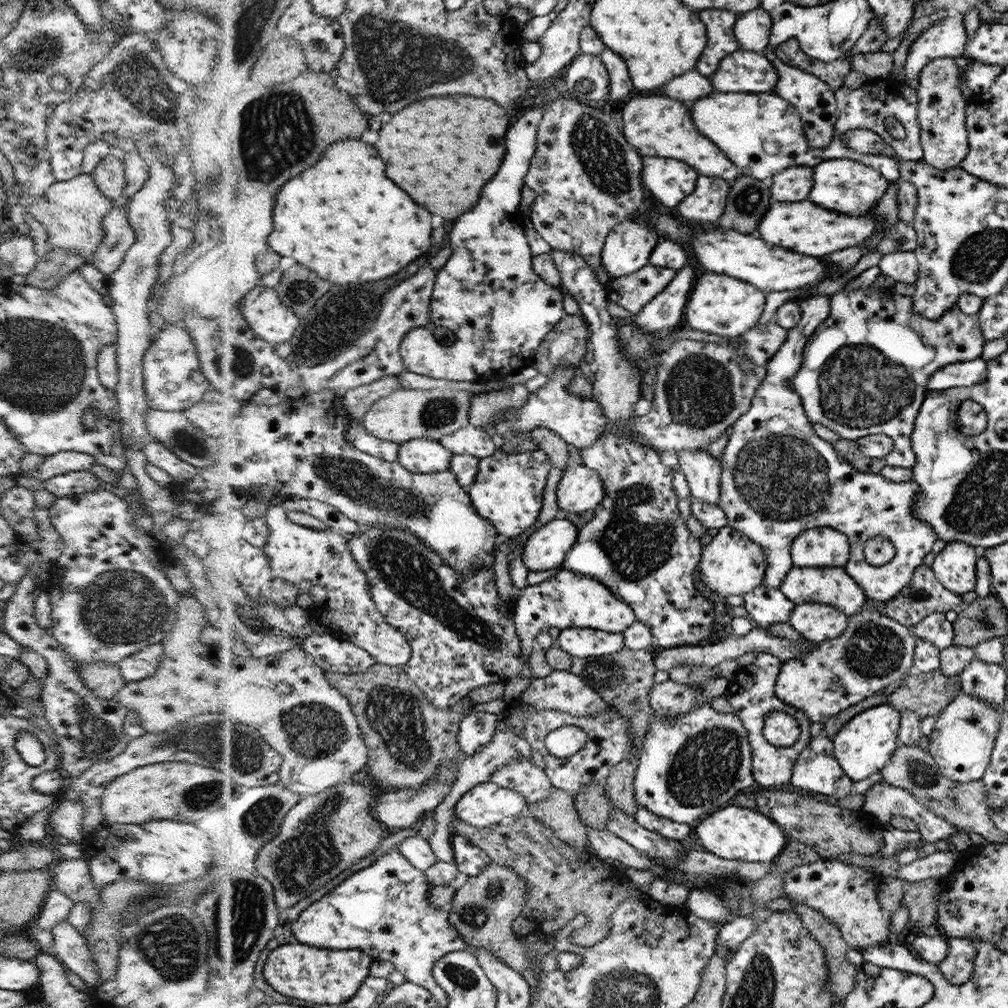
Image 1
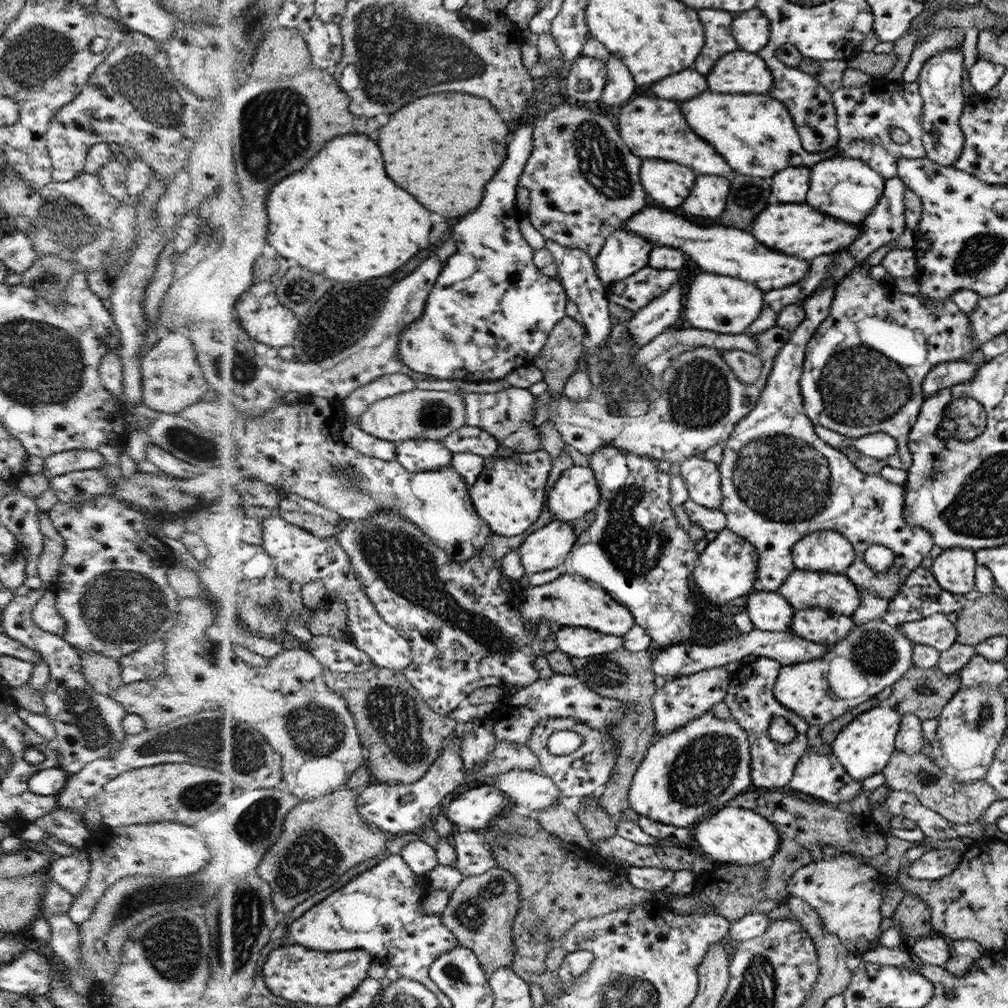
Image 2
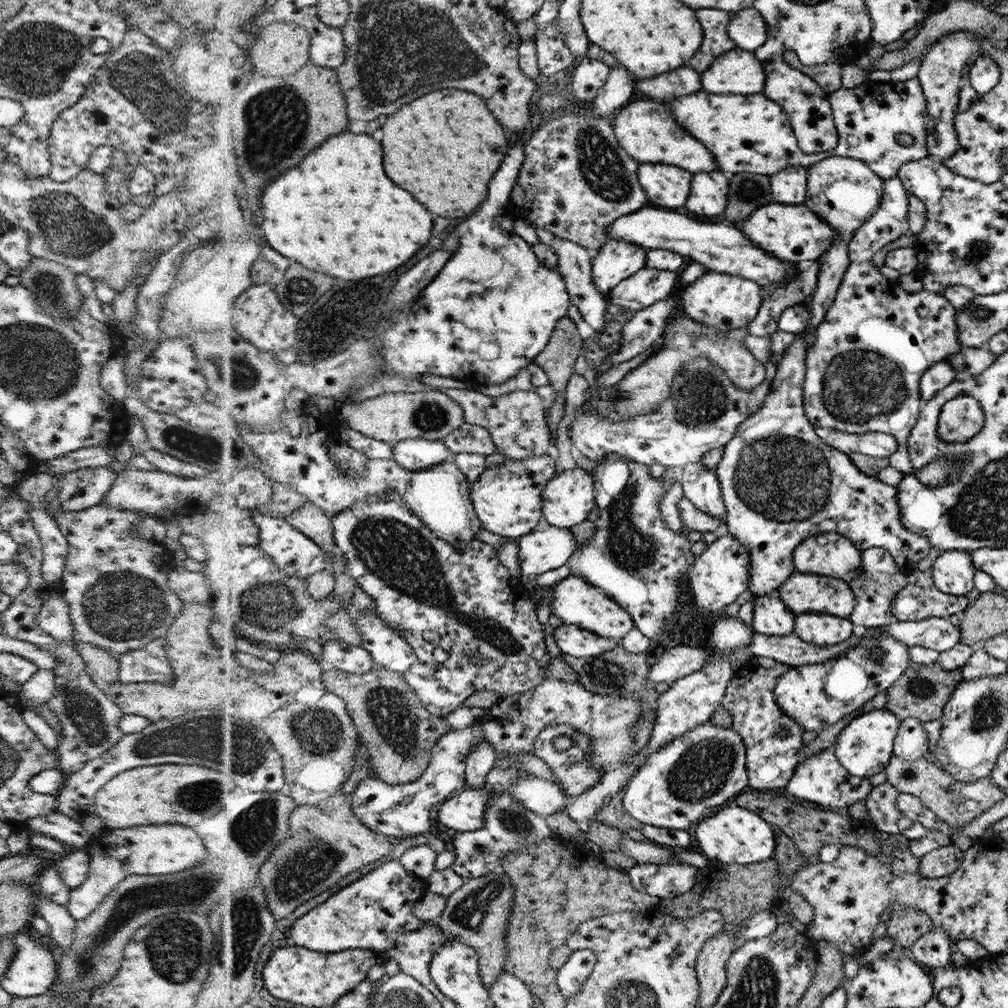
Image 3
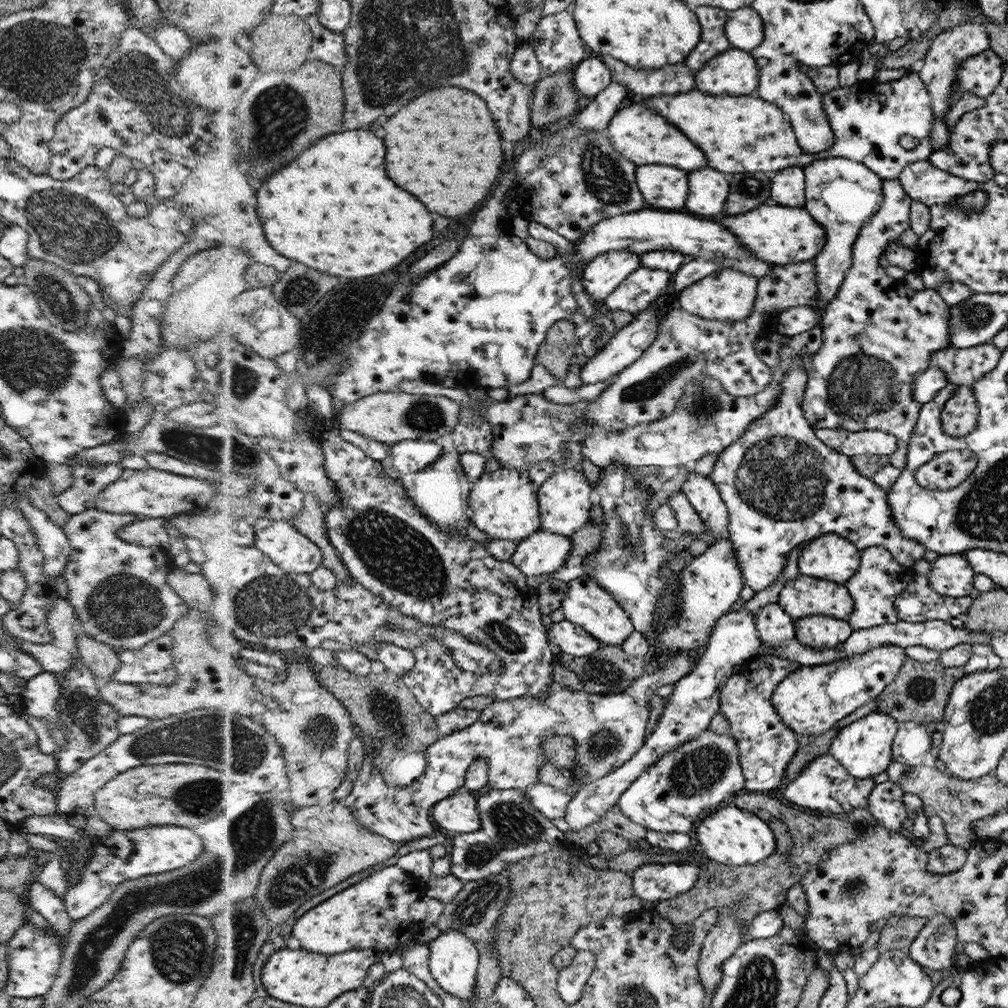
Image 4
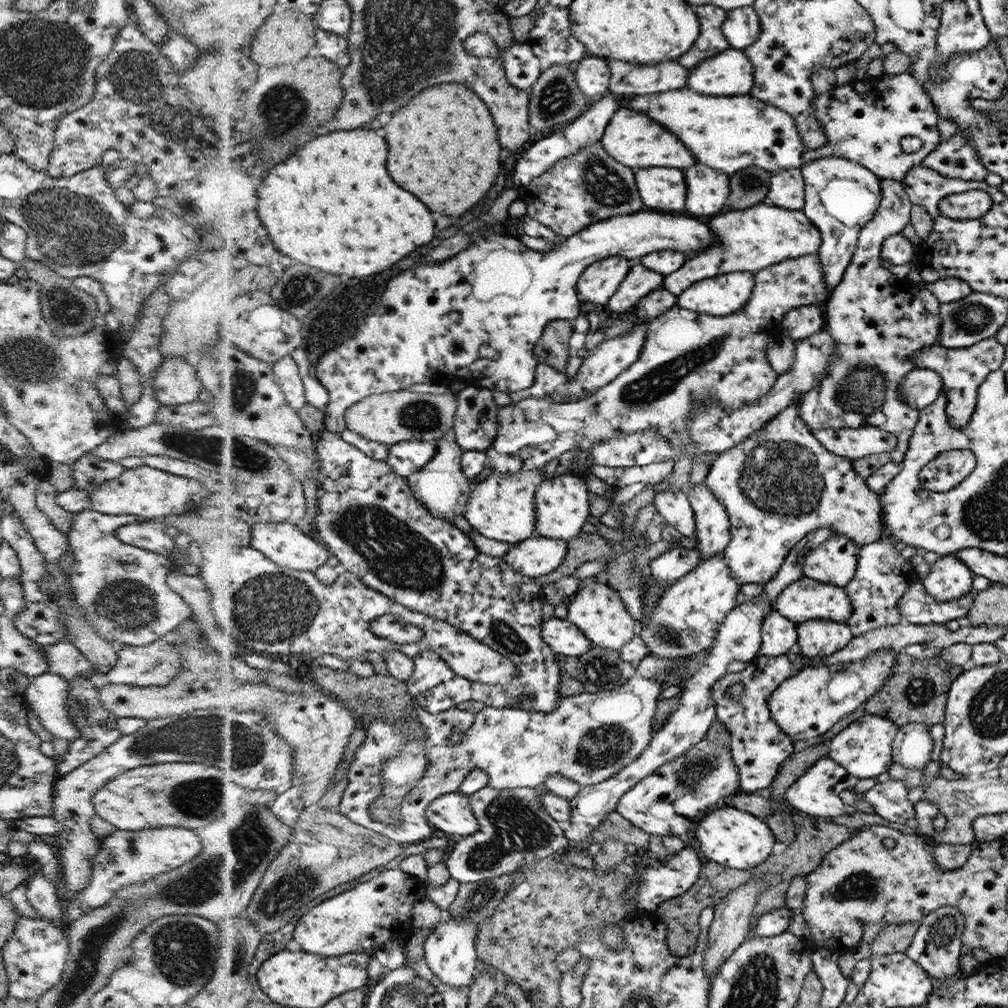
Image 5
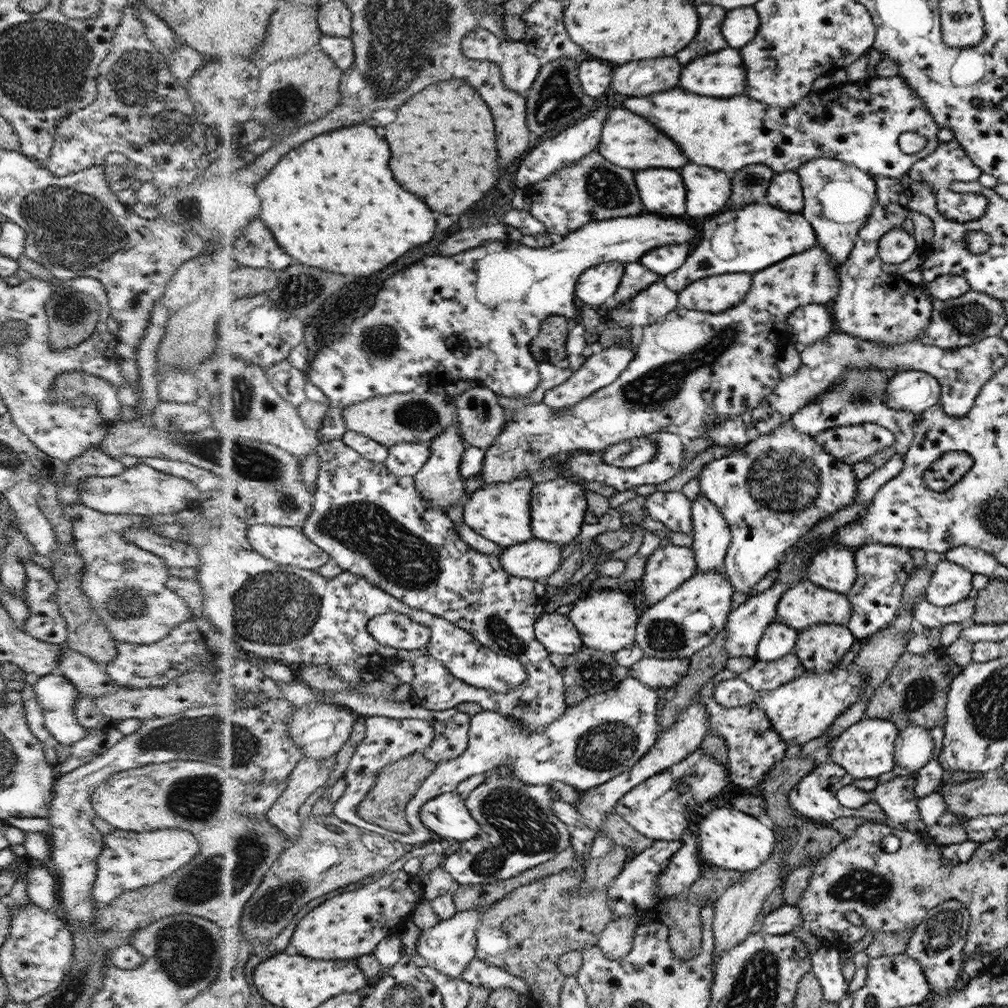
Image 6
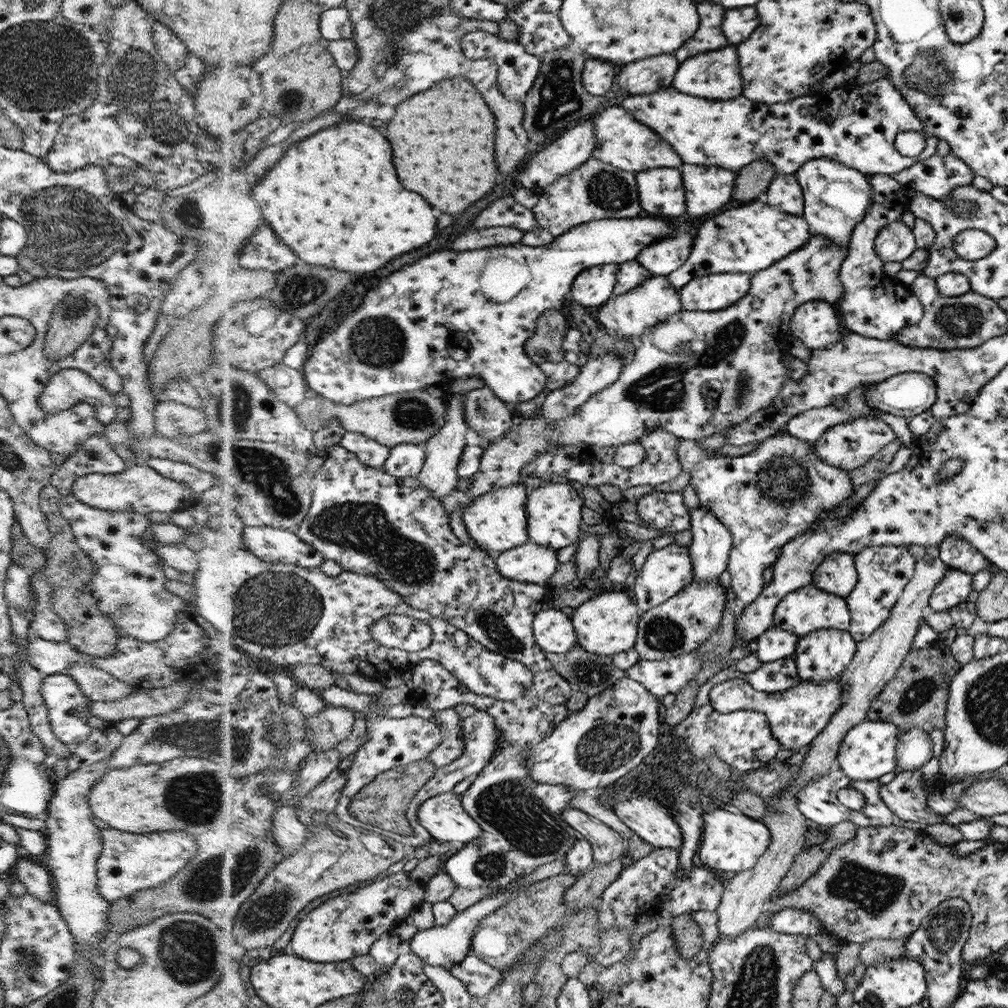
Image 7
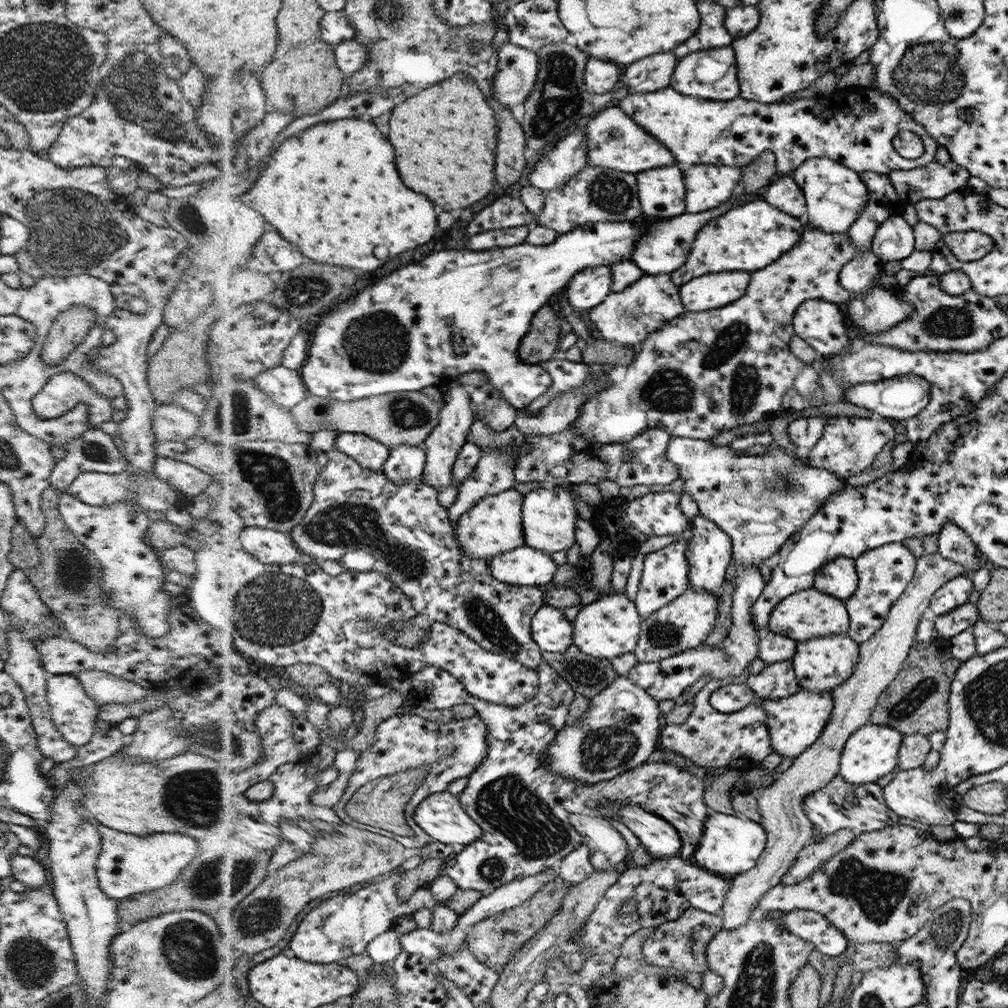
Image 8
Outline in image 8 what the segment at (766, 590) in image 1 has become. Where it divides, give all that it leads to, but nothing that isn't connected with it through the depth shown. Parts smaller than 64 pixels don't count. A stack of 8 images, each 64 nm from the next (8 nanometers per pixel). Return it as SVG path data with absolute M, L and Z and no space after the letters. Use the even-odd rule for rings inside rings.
M766 630L758 641L758 658L767 664L792 659L798 643L790 636Z

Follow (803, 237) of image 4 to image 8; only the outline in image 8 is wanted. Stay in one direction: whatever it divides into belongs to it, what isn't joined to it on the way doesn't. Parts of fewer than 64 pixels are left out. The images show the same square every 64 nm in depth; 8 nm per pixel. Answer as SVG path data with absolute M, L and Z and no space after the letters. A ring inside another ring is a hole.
M762 197L746 202L742 206L730 209L730 212L714 218L714 222L708 222L700 228L696 234L696 250L692 248L688 260L684 266L671 273L675 285L681 288L692 278L698 278L702 274L729 273L754 271L765 269L772 265L778 258L784 256L801 242L805 232L805 222L799 217L786 214L767 203Z

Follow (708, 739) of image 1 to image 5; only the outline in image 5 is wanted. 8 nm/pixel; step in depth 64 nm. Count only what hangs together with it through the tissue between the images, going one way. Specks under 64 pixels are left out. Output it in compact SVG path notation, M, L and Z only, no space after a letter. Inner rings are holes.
M705 736L689 752L642 778L617 803L616 812L649 835L684 836L700 812L707 809L710 812L720 800L741 792L739 777L730 747L712 742Z

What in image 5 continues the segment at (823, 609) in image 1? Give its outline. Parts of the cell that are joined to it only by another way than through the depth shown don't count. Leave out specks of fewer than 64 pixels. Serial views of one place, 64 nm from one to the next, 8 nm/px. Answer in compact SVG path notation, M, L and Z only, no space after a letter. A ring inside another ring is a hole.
M814 619L797 625L797 645L802 656L825 664L825 658L847 648L854 638L854 631L847 623L828 619Z

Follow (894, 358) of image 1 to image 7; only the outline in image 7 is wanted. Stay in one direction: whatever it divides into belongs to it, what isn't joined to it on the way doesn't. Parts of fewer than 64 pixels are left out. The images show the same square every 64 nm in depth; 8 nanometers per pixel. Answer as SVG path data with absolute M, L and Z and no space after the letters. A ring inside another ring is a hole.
M869 174L869 181L873 185L874 204L866 213L864 220L854 229L850 241L850 254L842 261L840 279L844 297L834 308L845 332L864 335L865 338L889 340L897 338L903 329L911 325L918 325L925 317L925 306L913 294L911 286L903 284L898 279L890 280L881 268L884 263L874 250L874 242L878 232L886 224L901 220L902 214L908 208L909 194L904 192L902 185L892 175ZM862 383L858 385L857 388L850 389L850 392L846 393L845 396L838 397L838 400L830 403L829 405L824 405L822 407L816 407L813 409L808 409L800 412L796 416L792 417L787 425L785 426L787 432L790 435L797 436L805 442L810 442L815 444L819 441L830 428L837 426L838 424L842 425L848 422L853 422L856 418L874 418L879 420L880 423L887 425L896 436L897 442L900 446L906 446L906 448L912 448L914 445L913 432L909 428L909 419L902 415L893 415L884 413L874 407L870 406L869 402L866 401L866 390L869 390L874 386L874 383Z

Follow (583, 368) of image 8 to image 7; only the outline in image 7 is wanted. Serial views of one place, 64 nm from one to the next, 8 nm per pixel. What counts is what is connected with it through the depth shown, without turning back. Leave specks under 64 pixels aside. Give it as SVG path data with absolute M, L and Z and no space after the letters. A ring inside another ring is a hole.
M566 360L558 363L544 362L540 368L549 378L547 387L534 398L524 402L516 402L511 406L514 412L521 414L522 417L534 416L538 409L542 408L543 400L546 399L548 393L564 387L566 383L572 383L574 377L578 376L581 370L580 366L569 364Z

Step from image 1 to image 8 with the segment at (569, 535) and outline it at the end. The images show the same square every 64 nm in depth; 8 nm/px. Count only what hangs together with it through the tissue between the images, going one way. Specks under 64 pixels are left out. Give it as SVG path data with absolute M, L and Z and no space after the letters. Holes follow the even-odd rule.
M524 545L489 559L493 578L511 585L552 586L558 565L550 553Z

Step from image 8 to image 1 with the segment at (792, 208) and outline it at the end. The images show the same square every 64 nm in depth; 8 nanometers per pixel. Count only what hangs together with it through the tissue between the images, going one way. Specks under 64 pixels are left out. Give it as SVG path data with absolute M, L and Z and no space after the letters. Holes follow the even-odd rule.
M791 166L774 174L769 180L772 201L805 201L813 190L813 176L809 166Z

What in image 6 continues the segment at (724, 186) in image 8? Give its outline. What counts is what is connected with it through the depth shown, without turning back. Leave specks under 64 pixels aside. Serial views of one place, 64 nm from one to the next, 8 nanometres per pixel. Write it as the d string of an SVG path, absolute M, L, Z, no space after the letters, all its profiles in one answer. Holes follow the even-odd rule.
M690 164L682 168L682 174L686 174L686 190L690 198L690 204L686 204L687 214L708 216L722 212L726 200L733 194L733 178L728 173Z

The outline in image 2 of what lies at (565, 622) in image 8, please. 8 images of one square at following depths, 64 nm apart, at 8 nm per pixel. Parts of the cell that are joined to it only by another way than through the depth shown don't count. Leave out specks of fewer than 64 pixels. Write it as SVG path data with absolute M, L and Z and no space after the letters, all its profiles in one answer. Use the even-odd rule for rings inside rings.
M562 626L556 634L555 642L562 652L572 657L586 658L621 649L624 638L580 626Z

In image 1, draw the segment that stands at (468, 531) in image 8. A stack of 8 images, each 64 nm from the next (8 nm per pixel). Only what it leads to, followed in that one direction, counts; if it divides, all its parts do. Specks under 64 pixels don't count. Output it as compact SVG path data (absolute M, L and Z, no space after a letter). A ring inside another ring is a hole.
M498 447L497 452L478 461L478 473L474 482L468 487L477 513L497 529L497 534L504 534L508 538L518 536L532 524L536 524L542 508L542 492L546 486L546 476L552 470L553 464L548 462L548 458L546 462L542 462L540 458L540 454L544 456L542 449L526 453L532 462L510 462L512 454L502 452Z

